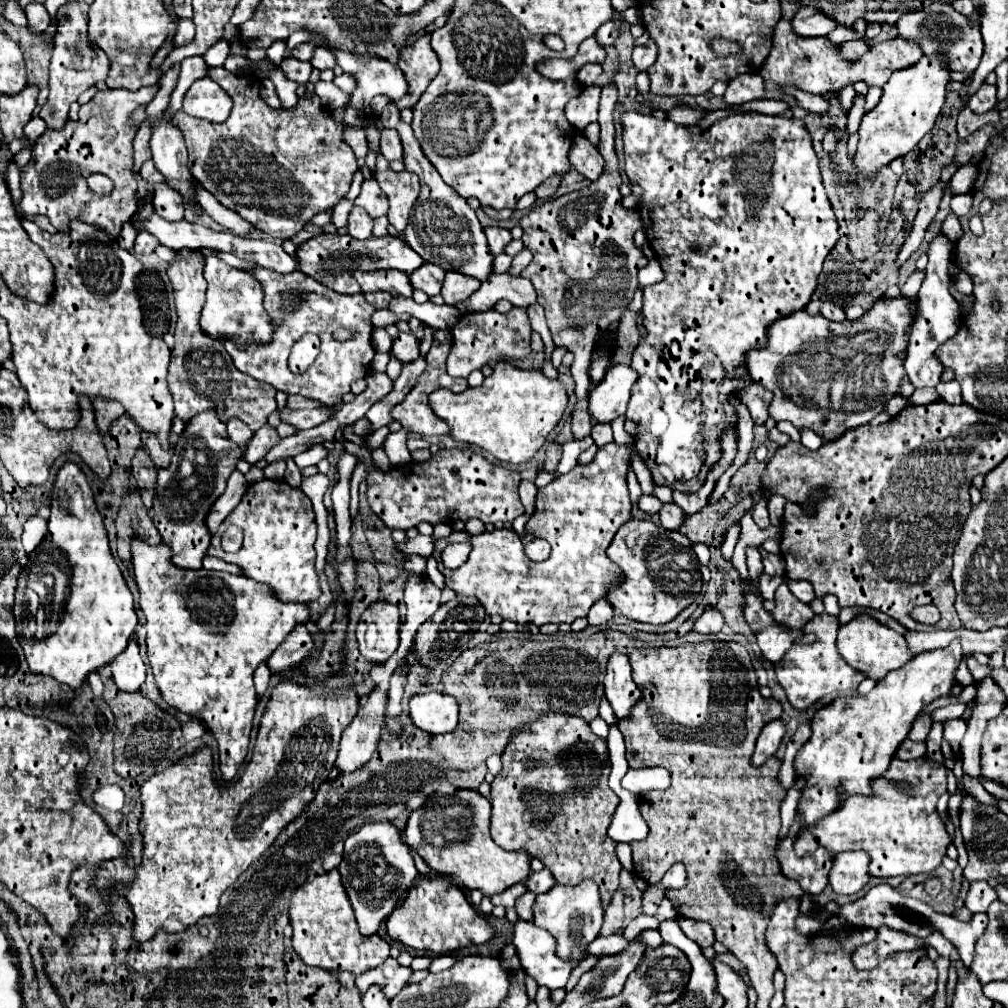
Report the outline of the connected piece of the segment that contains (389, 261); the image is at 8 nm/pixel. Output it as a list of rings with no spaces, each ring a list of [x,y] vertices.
[[[389,235],[383,239],[385,239],[385,259],[383,259],[385,267],[379,269],[397,269],[397,271],[413,273],[417,267],[425,263],[413,249],[409,249],[409,245],[405,245],[403,239]]]

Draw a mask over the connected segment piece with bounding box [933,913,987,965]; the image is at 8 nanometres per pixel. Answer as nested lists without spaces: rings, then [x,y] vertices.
[[[975,913],[969,922],[957,921],[949,915],[945,923],[941,923],[941,929],[933,929],[933,931],[941,931],[947,939],[951,939],[957,945],[965,965],[969,965],[973,959],[975,943],[983,935],[985,925],[987,925],[985,913]]]

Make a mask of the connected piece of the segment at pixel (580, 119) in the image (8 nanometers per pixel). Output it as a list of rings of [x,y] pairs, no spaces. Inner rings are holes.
[[[589,85],[589,87],[583,87],[583,91],[581,91],[579,97],[575,97],[573,101],[567,103],[565,115],[567,115],[569,123],[575,129],[581,129],[583,131],[589,123],[597,121],[599,93],[601,93],[601,87],[599,85]]]

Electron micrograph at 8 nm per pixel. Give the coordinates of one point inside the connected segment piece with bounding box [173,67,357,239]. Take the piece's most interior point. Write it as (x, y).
(277, 167)

